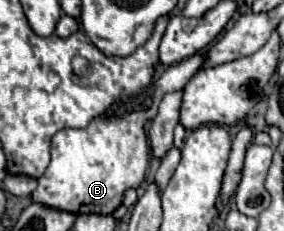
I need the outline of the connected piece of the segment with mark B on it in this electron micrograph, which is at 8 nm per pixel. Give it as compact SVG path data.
M199 52L179 64L169 66L153 86L151 94L151 104L141 110L141 112L131 112L131 116L109 116L109 118L95 118L87 128L63 128L53 136L51 142L51 164L45 170L45 174L37 180L37 188L31 194L31 200L37 204L43 204L47 208L71 212L71 214L113 214L121 204L123 204L123 194L127 188L139 188L139 184L145 178L147 166L149 166L149 148L147 148L147 138L145 138L145 122L154 119L161 104L161 94L165 90L181 90L189 78L201 70L201 58L205 58L205 52Z

